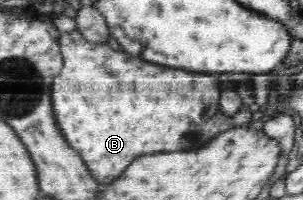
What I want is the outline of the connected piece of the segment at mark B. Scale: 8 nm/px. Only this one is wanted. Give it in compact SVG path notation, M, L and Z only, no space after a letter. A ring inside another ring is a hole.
M78 30L65 32L60 36L60 53L63 57L63 66L59 74L52 82L52 106L54 107L54 117L59 124L59 130L63 130L63 136L67 138L67 142L71 142L71 148L77 150L81 154L81 158L85 160L91 176L97 182L111 182L111 178L117 178L119 174L123 174L123 170L135 160L139 158L137 154L153 154L153 152L173 152L173 150L193 150L199 148L203 144L207 144L213 136L217 136L223 130L233 129L233 121L231 116L223 112L219 106L220 92L225 82L219 82L217 76L219 73L194 73L193 71L173 70L173 68L165 68L165 66L155 66L149 62L143 62L138 58L133 58L123 54L123 51L114 50L108 44L89 42Z

